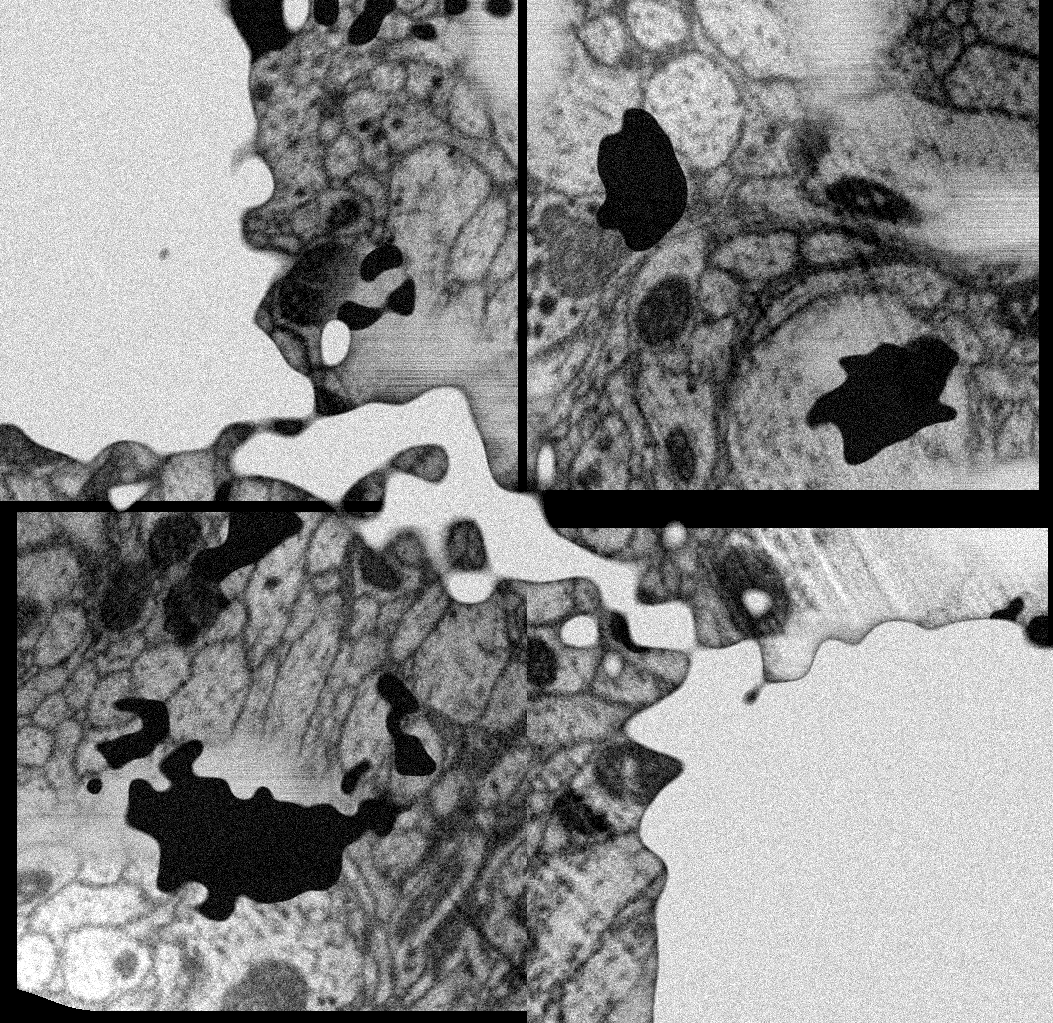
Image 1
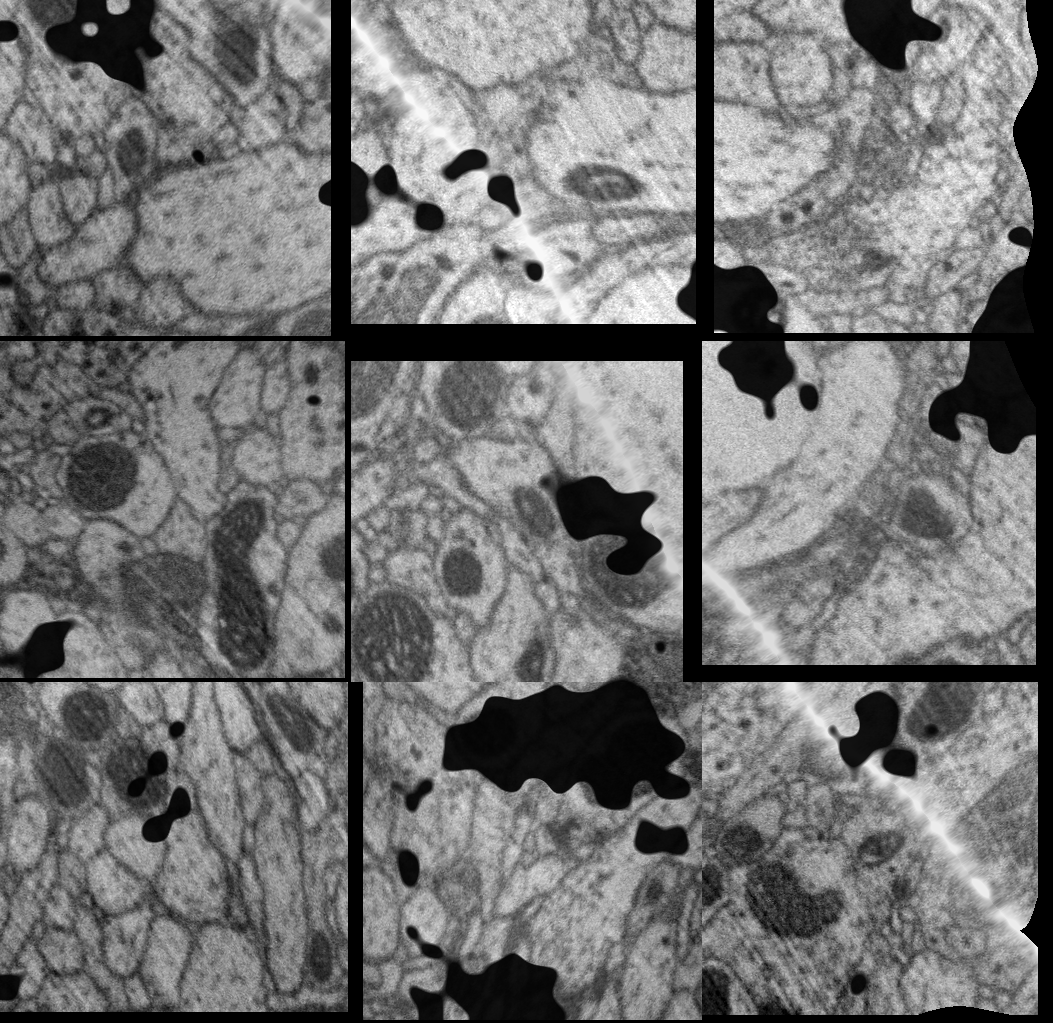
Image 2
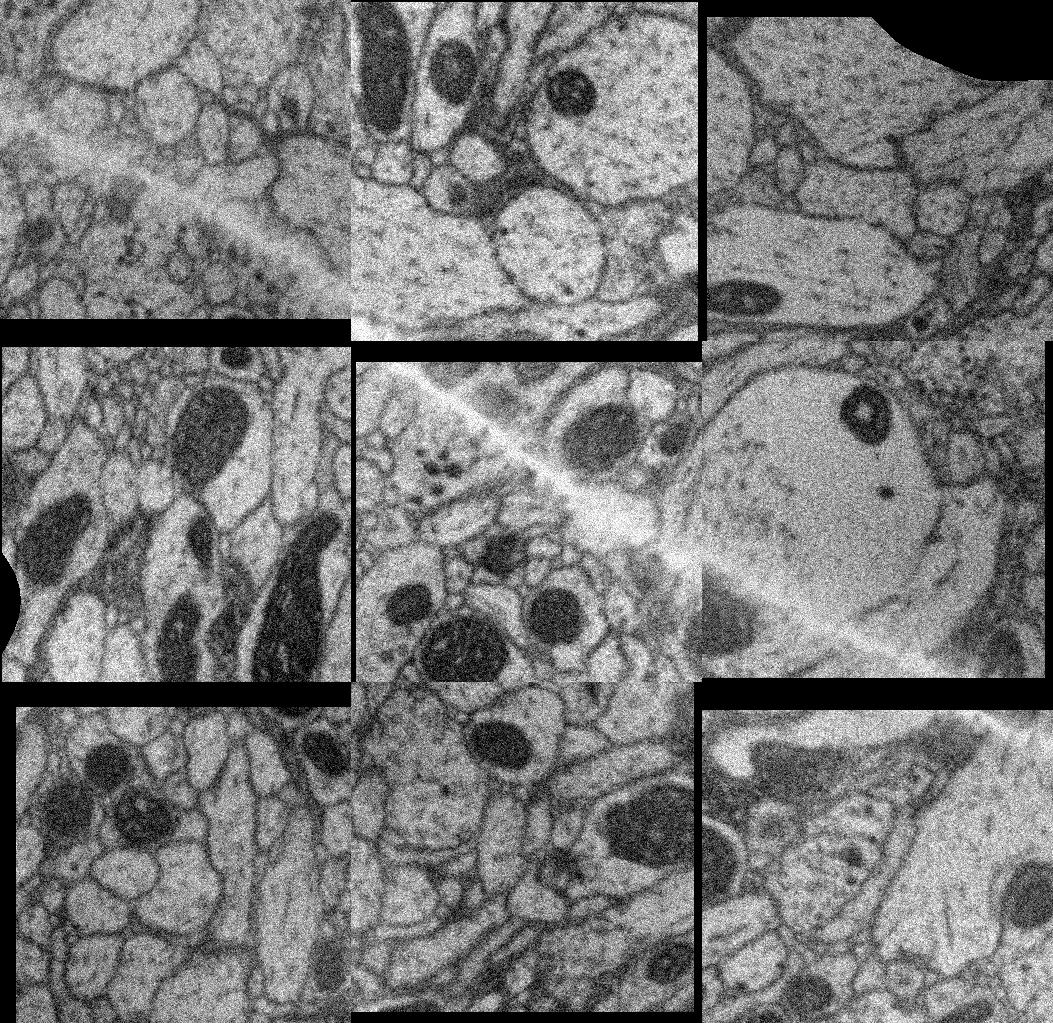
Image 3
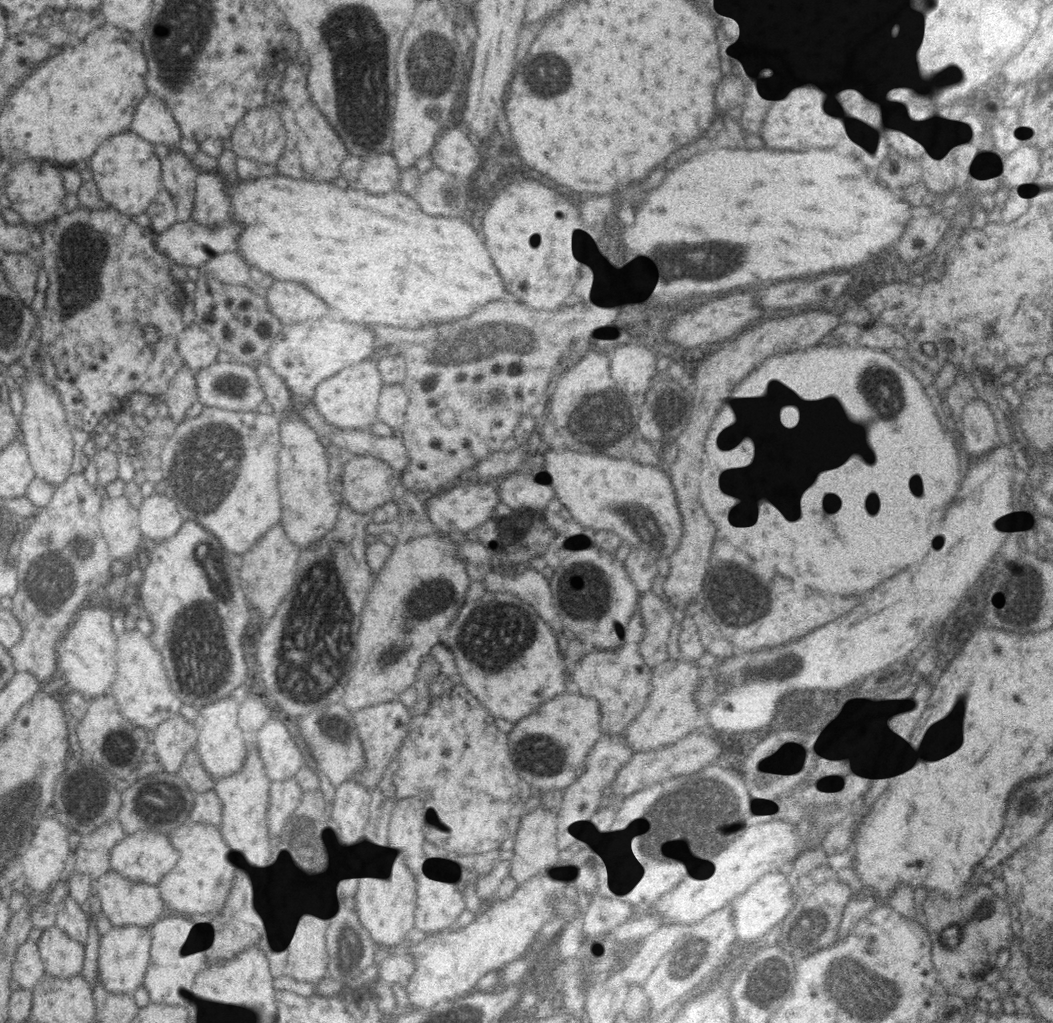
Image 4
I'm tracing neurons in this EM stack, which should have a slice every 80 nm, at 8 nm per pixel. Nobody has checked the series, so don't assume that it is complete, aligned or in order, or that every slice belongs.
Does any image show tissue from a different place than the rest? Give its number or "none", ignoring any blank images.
none

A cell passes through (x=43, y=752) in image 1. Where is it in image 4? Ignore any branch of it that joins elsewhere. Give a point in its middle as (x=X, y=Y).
(x=62, y=956)

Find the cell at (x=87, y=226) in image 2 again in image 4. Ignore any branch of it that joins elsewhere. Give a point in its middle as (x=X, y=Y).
(x=191, y=244)

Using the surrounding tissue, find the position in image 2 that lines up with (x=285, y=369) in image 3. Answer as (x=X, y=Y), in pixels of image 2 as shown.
(x=156, y=411)

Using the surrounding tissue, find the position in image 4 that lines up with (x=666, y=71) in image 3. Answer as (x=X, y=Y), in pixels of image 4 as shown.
(x=643, y=35)

